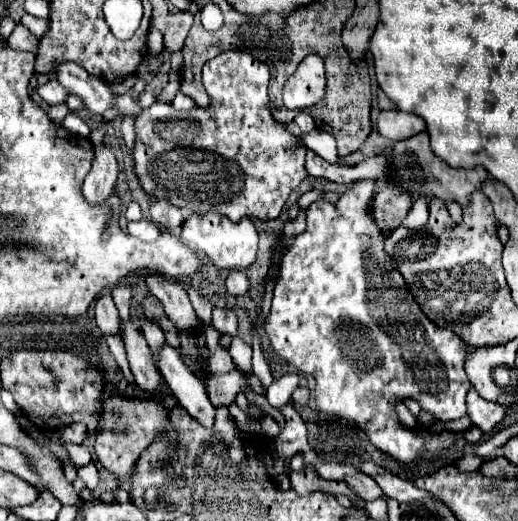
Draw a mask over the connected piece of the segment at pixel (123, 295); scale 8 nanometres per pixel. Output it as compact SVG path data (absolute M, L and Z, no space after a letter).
M124 284L115 286L112 290L112 297L121 320L127 322L130 319L130 305L132 300L130 287Z

